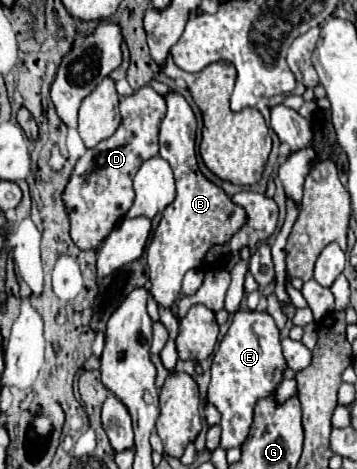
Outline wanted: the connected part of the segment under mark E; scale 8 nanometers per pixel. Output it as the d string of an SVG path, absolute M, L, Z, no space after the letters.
M240 308L232 318L226 336L222 338L210 368L212 380L208 386L208 402L214 404L222 414L220 448L228 450L240 448L244 444L250 432L256 402L276 392L286 368L288 366L282 356L280 332L274 318L268 312Z

